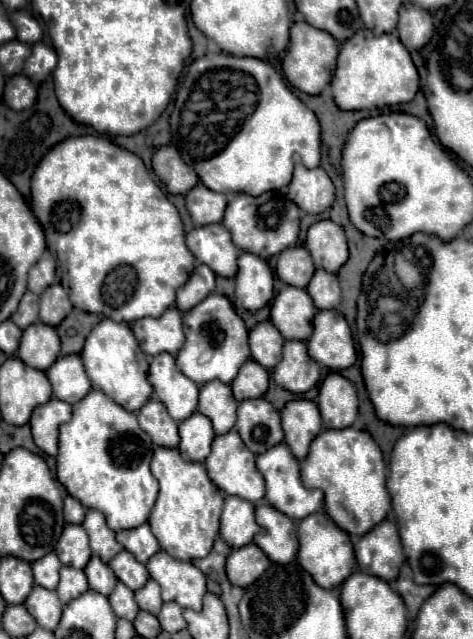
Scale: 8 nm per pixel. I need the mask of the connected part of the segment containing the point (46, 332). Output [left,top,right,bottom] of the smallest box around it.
[17,322,59,370]

